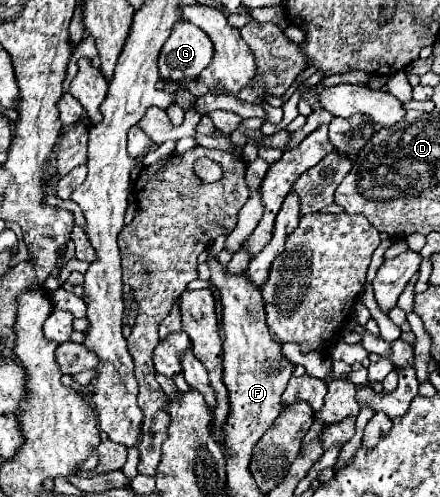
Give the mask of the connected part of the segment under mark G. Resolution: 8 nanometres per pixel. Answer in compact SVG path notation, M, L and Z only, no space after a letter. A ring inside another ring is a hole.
M189 22L175 24L169 40L159 54L161 78L197 78L213 58L213 44L201 28Z

